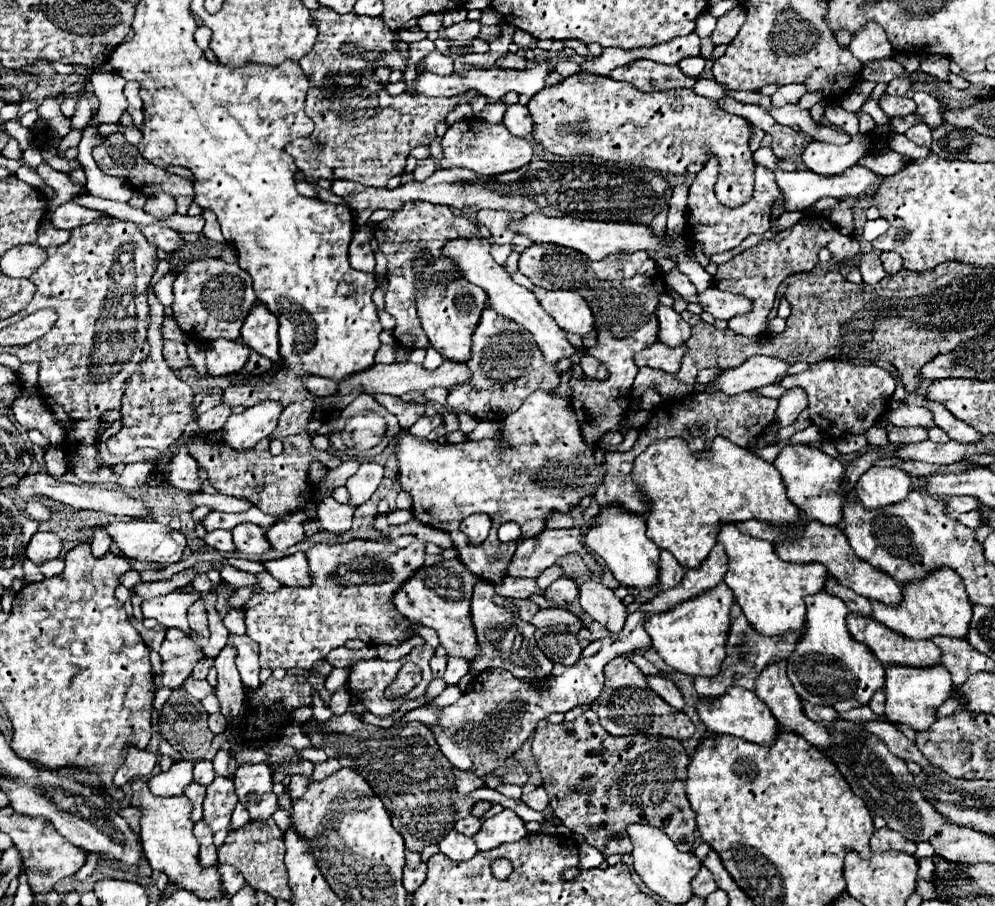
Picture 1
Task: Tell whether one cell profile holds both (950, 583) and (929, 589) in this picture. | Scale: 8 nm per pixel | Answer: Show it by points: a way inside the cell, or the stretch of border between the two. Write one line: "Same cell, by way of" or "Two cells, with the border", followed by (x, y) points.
Same cell, by way of (940, 584)

